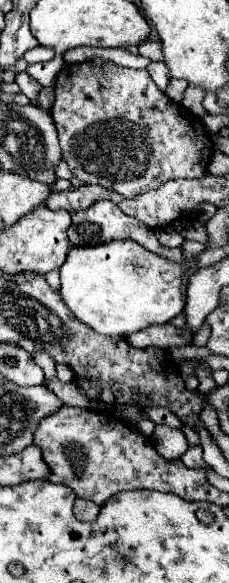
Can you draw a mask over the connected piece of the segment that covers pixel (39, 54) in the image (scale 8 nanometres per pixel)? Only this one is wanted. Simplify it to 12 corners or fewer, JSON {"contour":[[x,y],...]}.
{"contour":[[35,46],[31,52],[25,52],[29,64],[53,60],[53,48]]}

